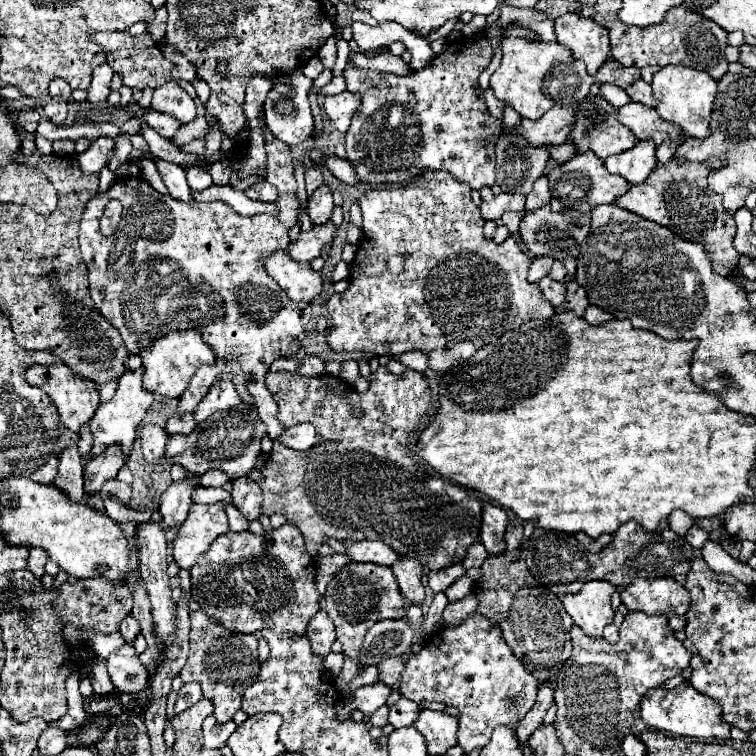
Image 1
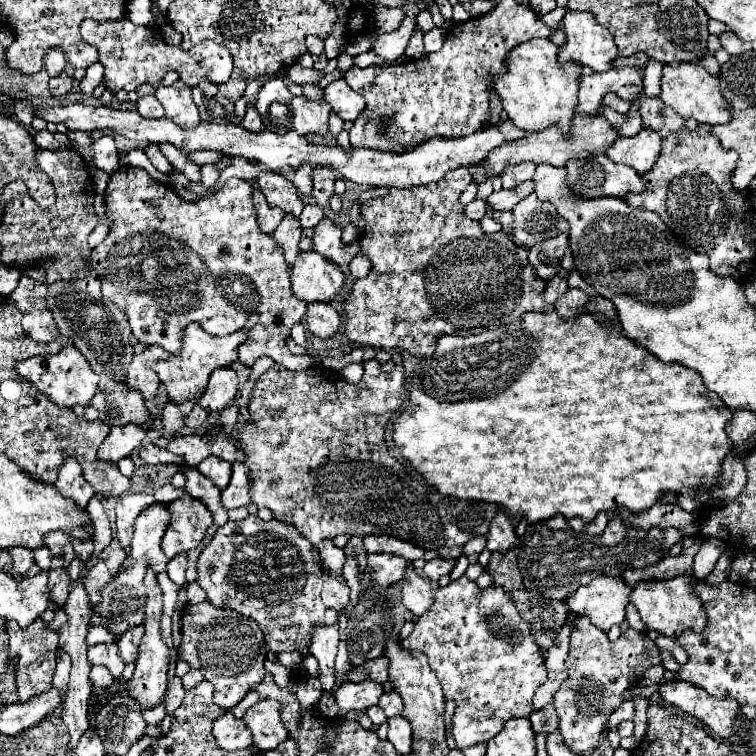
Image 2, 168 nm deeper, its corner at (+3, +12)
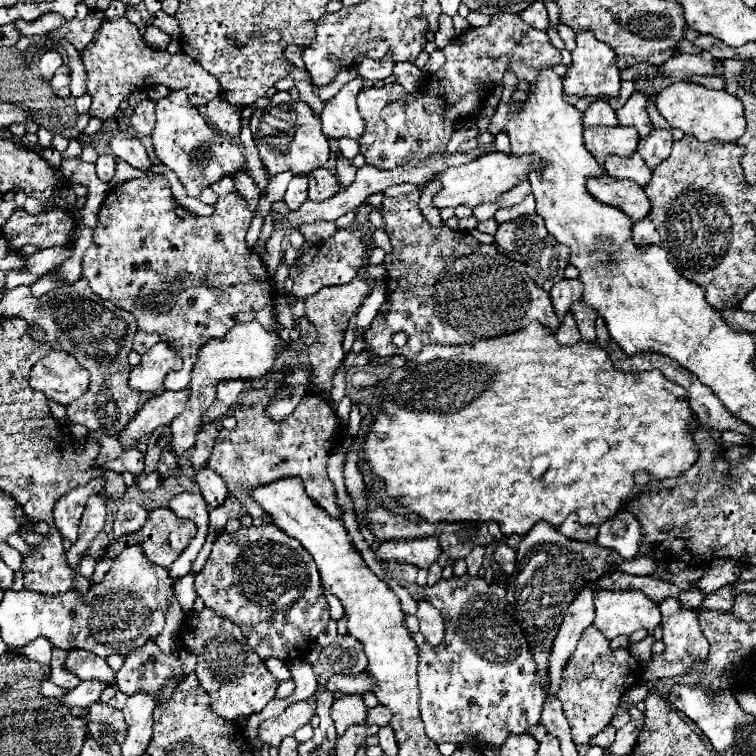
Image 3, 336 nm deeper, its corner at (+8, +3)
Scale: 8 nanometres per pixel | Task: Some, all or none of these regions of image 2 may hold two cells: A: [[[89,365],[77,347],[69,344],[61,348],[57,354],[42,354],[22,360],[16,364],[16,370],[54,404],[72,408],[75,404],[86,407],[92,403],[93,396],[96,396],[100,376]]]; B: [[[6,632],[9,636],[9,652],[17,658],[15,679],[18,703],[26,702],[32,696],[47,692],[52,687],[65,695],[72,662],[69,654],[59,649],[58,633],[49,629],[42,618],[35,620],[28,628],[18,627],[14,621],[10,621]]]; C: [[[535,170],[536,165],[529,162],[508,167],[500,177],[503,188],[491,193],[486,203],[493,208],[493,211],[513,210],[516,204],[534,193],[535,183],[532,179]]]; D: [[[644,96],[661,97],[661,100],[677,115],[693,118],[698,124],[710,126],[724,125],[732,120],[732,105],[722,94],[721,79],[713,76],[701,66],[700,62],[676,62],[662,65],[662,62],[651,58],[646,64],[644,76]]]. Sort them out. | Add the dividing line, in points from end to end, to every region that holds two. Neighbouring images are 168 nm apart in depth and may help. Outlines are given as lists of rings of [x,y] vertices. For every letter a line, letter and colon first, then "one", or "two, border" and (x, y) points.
A: one
B: two, border (58, 648), (55, 667), (51, 676), (52, 686)
C: two, border (531, 180), (528, 179), (512, 187), (503, 188)
D: two, border (663, 65), (660, 77), (660, 96)

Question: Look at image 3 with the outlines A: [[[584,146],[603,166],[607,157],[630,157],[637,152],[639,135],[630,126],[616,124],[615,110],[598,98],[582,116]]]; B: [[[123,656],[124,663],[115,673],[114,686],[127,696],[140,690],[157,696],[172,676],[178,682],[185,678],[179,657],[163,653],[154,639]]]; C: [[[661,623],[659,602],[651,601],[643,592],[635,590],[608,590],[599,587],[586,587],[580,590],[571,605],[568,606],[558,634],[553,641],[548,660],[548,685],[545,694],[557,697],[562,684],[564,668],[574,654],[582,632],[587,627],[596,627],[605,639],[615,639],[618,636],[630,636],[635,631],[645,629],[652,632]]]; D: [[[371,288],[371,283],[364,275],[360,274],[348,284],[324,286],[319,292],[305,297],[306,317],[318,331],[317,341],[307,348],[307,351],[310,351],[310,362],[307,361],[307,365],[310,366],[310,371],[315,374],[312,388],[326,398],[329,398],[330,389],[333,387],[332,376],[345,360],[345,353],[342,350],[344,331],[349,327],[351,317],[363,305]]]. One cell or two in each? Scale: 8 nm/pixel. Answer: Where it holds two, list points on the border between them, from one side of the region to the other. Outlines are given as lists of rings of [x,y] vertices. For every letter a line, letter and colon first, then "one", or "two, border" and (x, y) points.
A: two, border (616, 124), (611, 126), (583, 127)
B: one
C: two, border (593, 587), (594, 606), (593, 625)
D: one

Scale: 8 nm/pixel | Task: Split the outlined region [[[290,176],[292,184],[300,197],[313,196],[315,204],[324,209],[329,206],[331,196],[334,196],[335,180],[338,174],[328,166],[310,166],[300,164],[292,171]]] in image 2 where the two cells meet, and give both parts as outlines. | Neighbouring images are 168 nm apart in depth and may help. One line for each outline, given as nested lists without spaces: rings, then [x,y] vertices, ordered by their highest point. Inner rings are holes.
[[[300,164],[299,167],[292,171],[292,174],[295,174],[295,176],[291,175],[290,178],[300,197],[312,195],[313,168],[309,164]]]
[[[314,166],[312,174],[312,195],[315,204],[324,209],[329,206],[331,196],[334,196],[335,180],[338,174],[328,166]]]

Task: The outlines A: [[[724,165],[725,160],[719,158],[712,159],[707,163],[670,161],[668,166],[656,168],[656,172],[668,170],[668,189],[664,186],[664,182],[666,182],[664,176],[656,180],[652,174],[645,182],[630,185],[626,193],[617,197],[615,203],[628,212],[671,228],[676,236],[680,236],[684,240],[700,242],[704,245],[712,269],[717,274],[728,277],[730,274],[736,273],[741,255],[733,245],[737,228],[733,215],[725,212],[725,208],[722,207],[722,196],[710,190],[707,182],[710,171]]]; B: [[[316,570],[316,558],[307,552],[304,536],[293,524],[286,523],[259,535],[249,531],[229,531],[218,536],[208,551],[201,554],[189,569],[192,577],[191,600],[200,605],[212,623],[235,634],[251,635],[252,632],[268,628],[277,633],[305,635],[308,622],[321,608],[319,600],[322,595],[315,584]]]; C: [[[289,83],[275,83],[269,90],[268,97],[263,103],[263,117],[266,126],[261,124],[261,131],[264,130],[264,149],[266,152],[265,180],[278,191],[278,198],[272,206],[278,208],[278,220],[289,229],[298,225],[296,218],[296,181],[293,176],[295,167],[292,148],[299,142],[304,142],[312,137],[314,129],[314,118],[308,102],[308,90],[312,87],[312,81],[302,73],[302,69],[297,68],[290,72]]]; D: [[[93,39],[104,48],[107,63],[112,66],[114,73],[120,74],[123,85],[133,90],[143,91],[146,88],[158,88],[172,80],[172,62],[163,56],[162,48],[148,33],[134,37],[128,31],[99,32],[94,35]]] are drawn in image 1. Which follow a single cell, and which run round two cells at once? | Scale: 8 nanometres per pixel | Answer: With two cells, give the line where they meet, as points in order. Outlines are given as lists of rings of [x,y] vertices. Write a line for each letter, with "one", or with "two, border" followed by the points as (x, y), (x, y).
A: one
B: one
C: two, border (265, 126), (278, 138), (290, 146)
D: one

